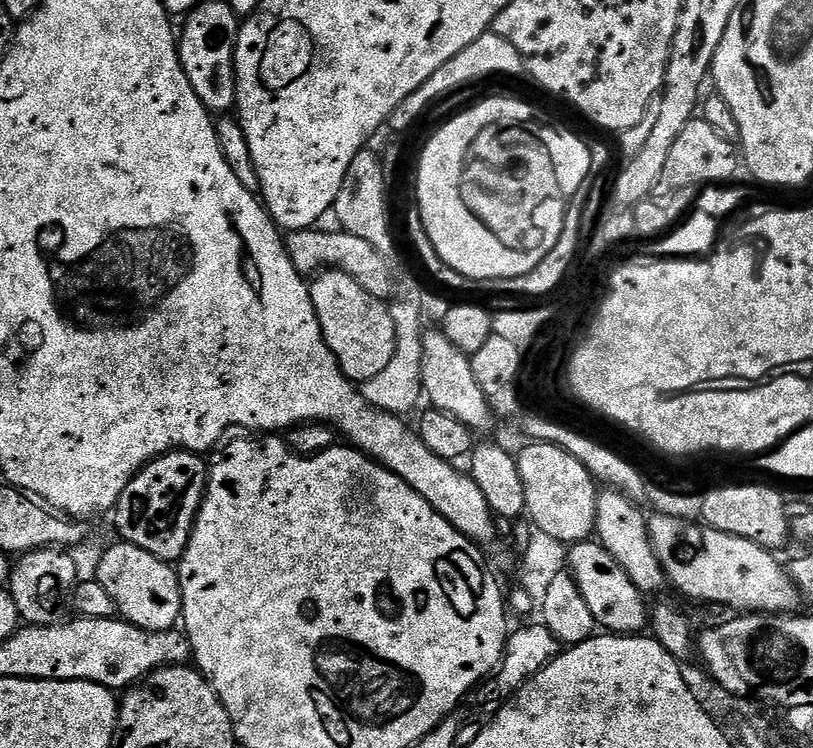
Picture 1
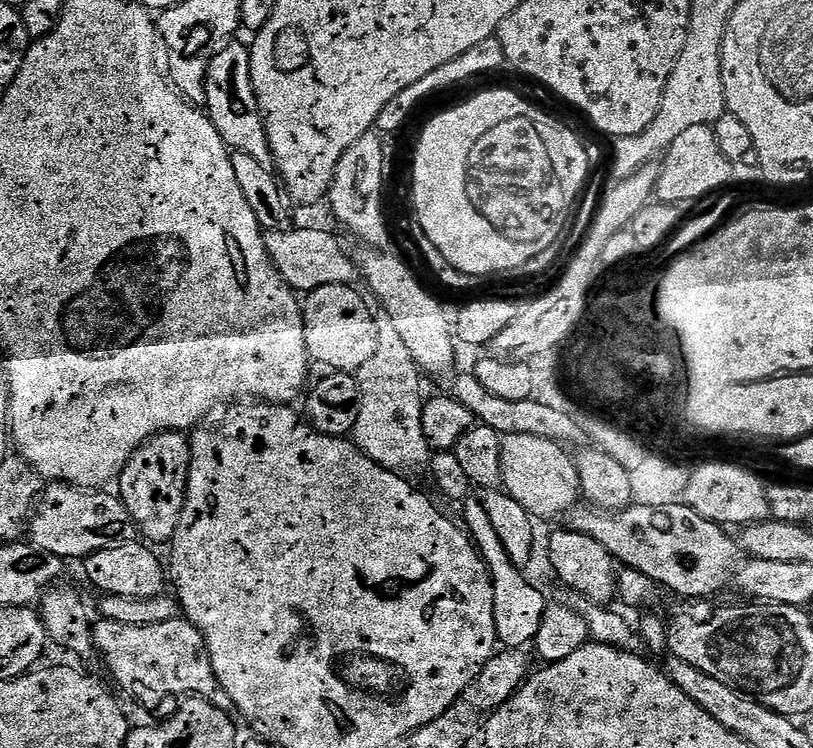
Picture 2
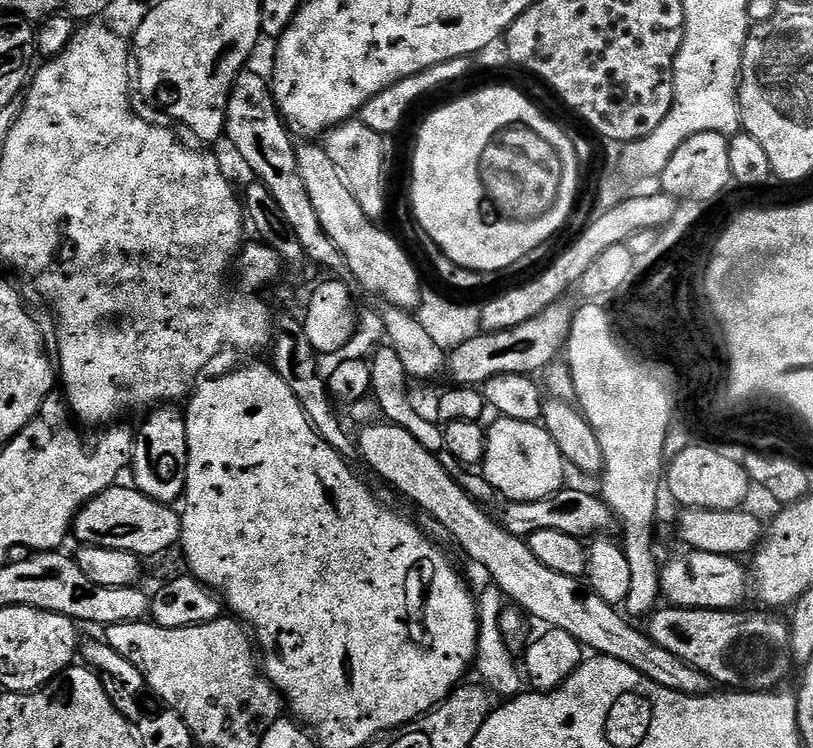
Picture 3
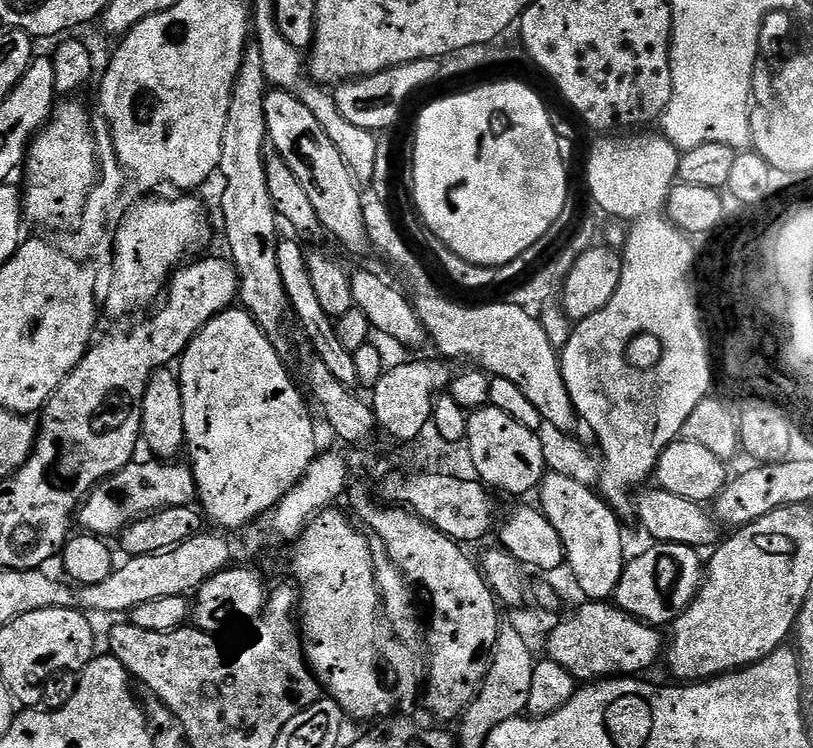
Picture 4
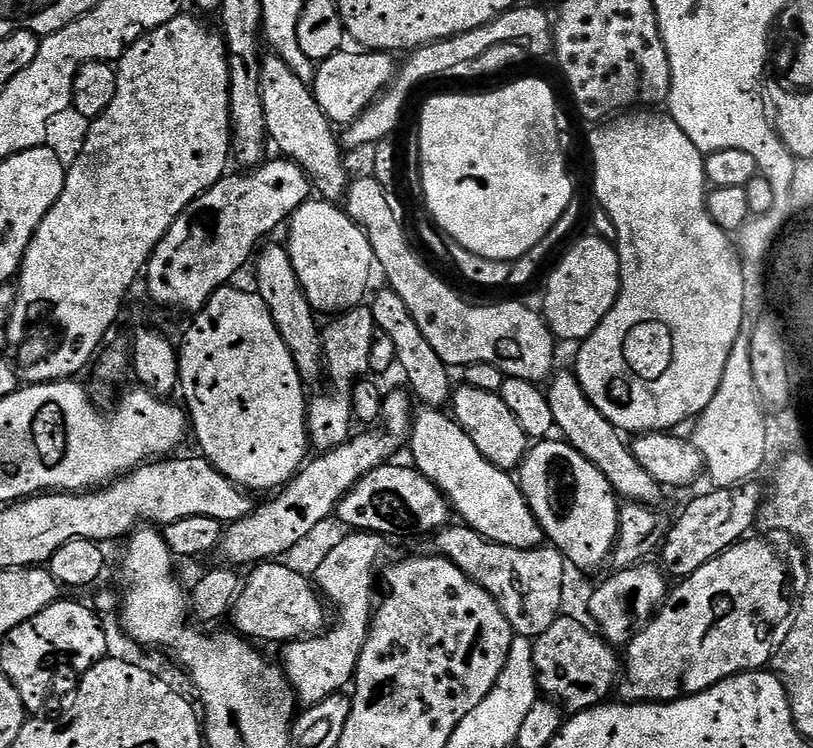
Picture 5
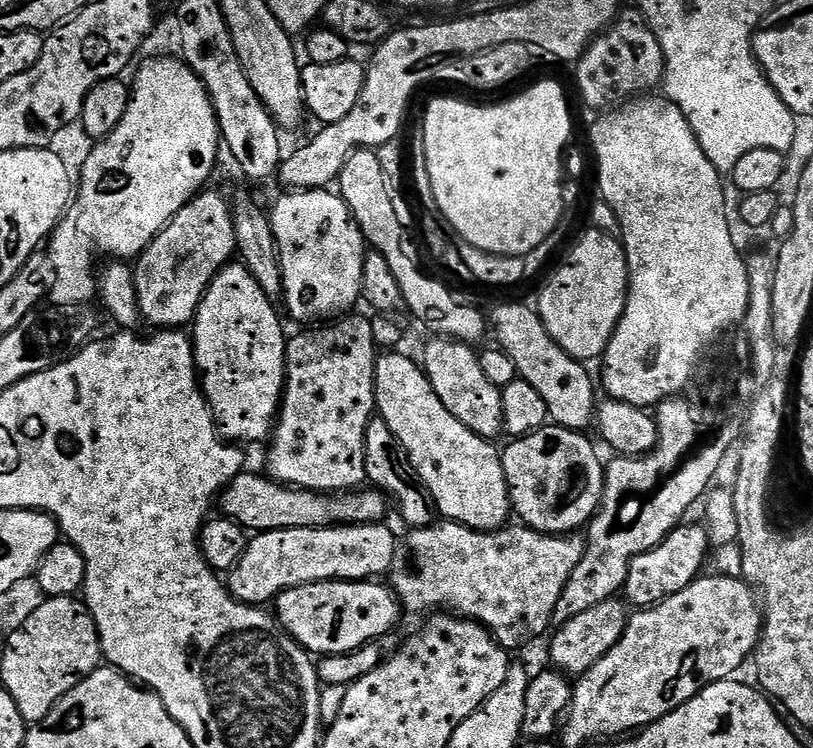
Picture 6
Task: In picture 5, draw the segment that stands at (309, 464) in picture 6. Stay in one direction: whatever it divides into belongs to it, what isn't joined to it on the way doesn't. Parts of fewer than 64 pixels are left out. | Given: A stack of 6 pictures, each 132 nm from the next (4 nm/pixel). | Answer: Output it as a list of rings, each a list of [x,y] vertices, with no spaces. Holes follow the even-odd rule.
[[[371,307],[352,308],[337,315],[322,330],[325,369],[331,386],[324,394],[311,399],[308,407],[309,443],[320,452],[332,450],[347,441],[352,434],[352,390],[356,381],[365,377],[370,370],[370,347],[373,334],[377,331]]]

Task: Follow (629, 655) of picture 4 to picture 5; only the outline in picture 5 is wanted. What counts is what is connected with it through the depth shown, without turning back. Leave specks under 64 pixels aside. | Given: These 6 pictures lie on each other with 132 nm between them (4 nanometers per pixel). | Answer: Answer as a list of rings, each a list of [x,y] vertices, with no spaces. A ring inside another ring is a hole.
[[[564,614],[552,623],[550,630],[534,640],[533,658],[539,691],[568,714],[585,712],[605,703],[622,676],[622,660],[616,657],[617,649],[599,631],[585,624]]]

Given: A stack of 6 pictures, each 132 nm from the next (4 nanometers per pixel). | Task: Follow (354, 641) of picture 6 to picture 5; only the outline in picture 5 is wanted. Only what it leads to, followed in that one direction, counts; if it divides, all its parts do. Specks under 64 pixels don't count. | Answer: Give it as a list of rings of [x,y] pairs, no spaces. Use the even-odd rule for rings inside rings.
[[[261,562],[251,569],[252,572],[243,581],[240,597],[232,606],[230,620],[233,620],[235,631],[253,641],[280,640],[291,642],[323,633],[324,604],[321,593],[300,572],[280,564],[284,562]]]

